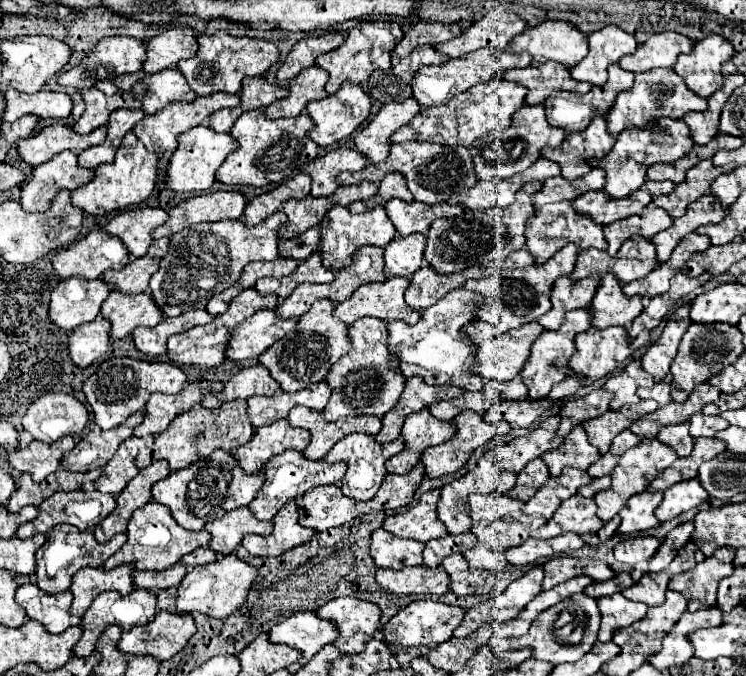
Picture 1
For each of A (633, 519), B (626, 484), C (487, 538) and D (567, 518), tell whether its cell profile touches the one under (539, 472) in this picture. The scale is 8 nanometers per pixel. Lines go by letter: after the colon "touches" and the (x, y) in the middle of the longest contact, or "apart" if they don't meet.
A: apart
B: apart
C: touches (516, 498)
D: apart

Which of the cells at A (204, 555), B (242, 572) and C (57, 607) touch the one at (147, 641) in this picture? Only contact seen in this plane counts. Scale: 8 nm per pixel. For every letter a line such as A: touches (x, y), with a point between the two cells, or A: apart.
A: apart
B: touches (183, 614)
C: apart

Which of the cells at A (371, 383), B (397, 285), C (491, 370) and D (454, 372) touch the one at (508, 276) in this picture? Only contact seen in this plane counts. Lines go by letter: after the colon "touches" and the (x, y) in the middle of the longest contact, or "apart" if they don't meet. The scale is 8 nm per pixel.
A: apart
B: apart
C: touches (498, 329)
D: touches (474, 293)

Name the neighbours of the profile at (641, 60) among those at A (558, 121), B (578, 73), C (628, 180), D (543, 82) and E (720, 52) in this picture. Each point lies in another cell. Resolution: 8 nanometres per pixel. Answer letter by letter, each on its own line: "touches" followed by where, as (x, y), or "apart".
A: touches (625, 69)
B: touches (629, 54)
C: apart
D: apart
E: touches (682, 54)

